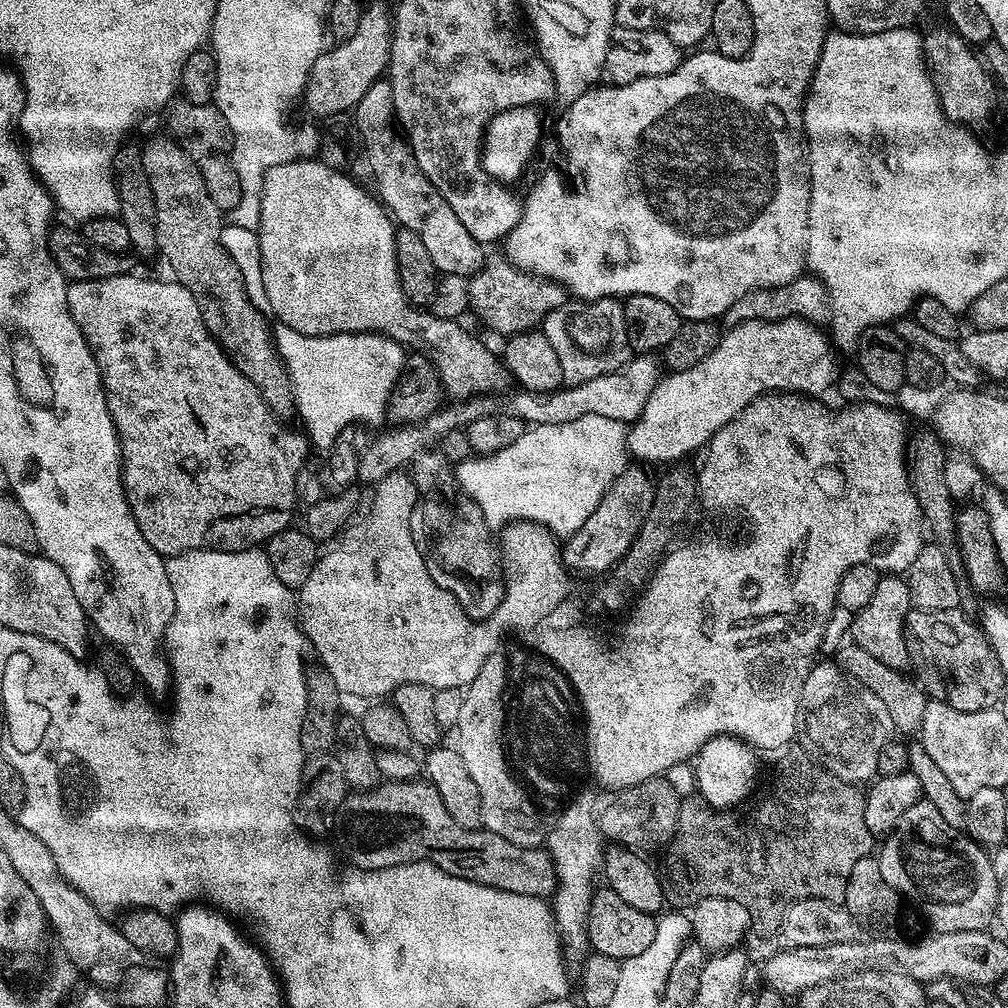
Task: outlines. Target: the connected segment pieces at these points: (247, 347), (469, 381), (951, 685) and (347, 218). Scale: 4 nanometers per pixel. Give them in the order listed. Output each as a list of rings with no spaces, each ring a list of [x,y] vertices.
[[[171,140],[147,141],[143,147],[143,161],[146,178],[153,191],[156,247],[159,254],[168,259],[170,267],[176,268],[175,275],[179,283],[191,285],[192,280],[201,280],[208,287],[212,295],[212,301],[206,304],[209,332],[236,363],[238,370],[242,370],[246,379],[256,384],[273,412],[291,413],[294,402],[282,375],[281,365],[273,352],[269,331],[267,334],[263,324],[244,306],[240,276],[233,264],[226,260],[228,258],[225,255],[216,256],[222,213],[214,206],[214,202],[210,202],[200,170],[184,157],[180,147]]]
[[[428,314],[424,320],[424,340],[428,343],[427,351],[430,353],[431,361],[436,365],[436,372],[443,384],[443,391],[452,398],[465,398],[477,393],[491,393],[503,389],[504,383],[509,383],[510,377],[501,361],[475,336],[463,328],[460,320],[443,320],[437,316]]]
[[[960,608],[937,612],[912,610],[908,614],[906,628],[911,639],[920,643],[920,648],[928,655],[929,662],[940,671],[940,676],[944,679],[943,695],[948,704],[954,706],[954,710],[973,712],[996,708],[1004,696],[1006,673],[983,631],[977,627],[975,629],[962,613]]]
[[[305,158],[274,166],[264,175],[264,186],[260,194],[260,280],[264,283],[264,296],[272,307],[279,323],[290,326],[307,336],[338,336],[341,334],[379,334],[389,338],[399,337],[400,324],[400,280],[402,273],[396,269],[396,234],[394,220],[384,213],[385,205],[374,198],[371,191],[359,188],[350,177],[339,168],[321,164],[319,159]]]

